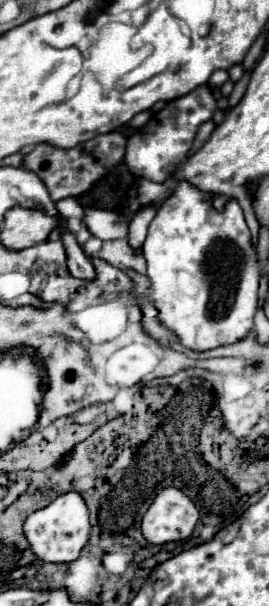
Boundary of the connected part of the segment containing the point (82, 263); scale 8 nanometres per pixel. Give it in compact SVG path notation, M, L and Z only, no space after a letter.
M67 231L61 239L67 247L67 265L69 265L69 271L73 277L79 277L79 279L93 279L95 277L95 269L91 265L91 261L85 257L85 253L81 251L77 239Z

